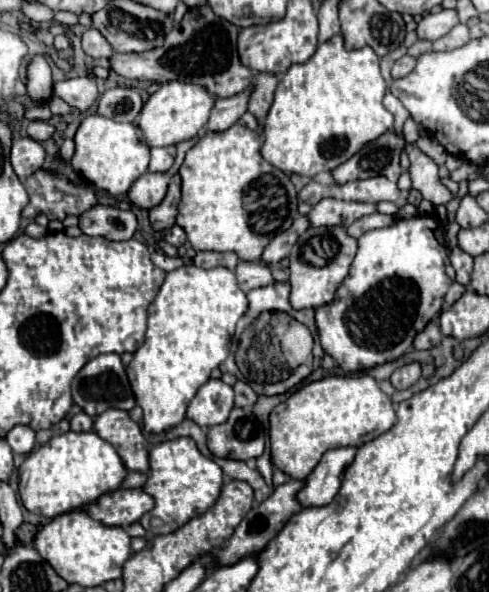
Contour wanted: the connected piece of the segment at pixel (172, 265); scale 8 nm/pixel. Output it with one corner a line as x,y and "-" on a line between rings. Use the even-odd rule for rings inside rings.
154,252
151,255
152,262
165,272
171,272
181,266
184,266
186,263
181,257
169,257
161,252

